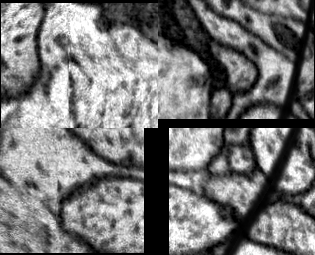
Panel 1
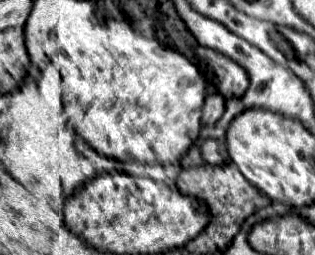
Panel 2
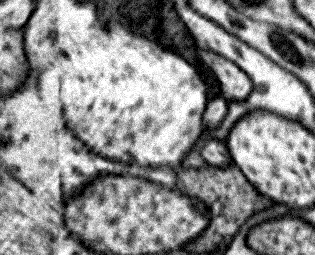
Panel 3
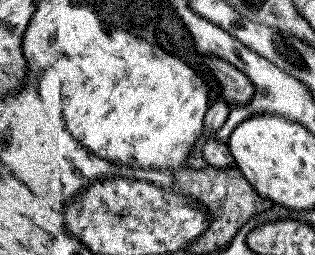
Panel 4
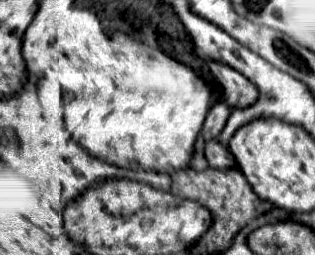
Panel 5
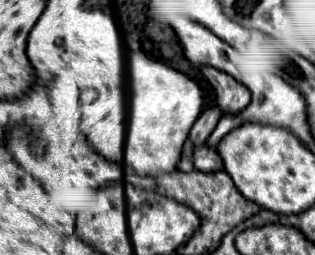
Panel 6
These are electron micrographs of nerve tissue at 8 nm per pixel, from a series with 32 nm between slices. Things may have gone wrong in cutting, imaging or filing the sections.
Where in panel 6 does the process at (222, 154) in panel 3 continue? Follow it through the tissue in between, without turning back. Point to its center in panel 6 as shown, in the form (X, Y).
(206, 160)

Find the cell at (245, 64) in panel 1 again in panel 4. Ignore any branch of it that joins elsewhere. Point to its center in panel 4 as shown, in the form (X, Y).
(238, 90)

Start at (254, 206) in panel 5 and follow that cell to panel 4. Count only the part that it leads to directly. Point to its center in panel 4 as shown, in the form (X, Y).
(231, 200)

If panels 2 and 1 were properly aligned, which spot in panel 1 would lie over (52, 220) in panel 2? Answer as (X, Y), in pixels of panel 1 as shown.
(48, 223)

